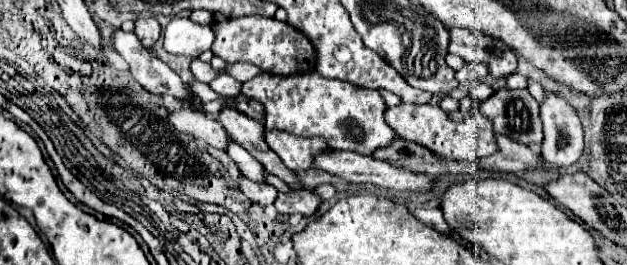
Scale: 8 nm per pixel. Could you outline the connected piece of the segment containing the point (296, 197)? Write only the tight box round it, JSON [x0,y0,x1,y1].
[275,188,321,216]

